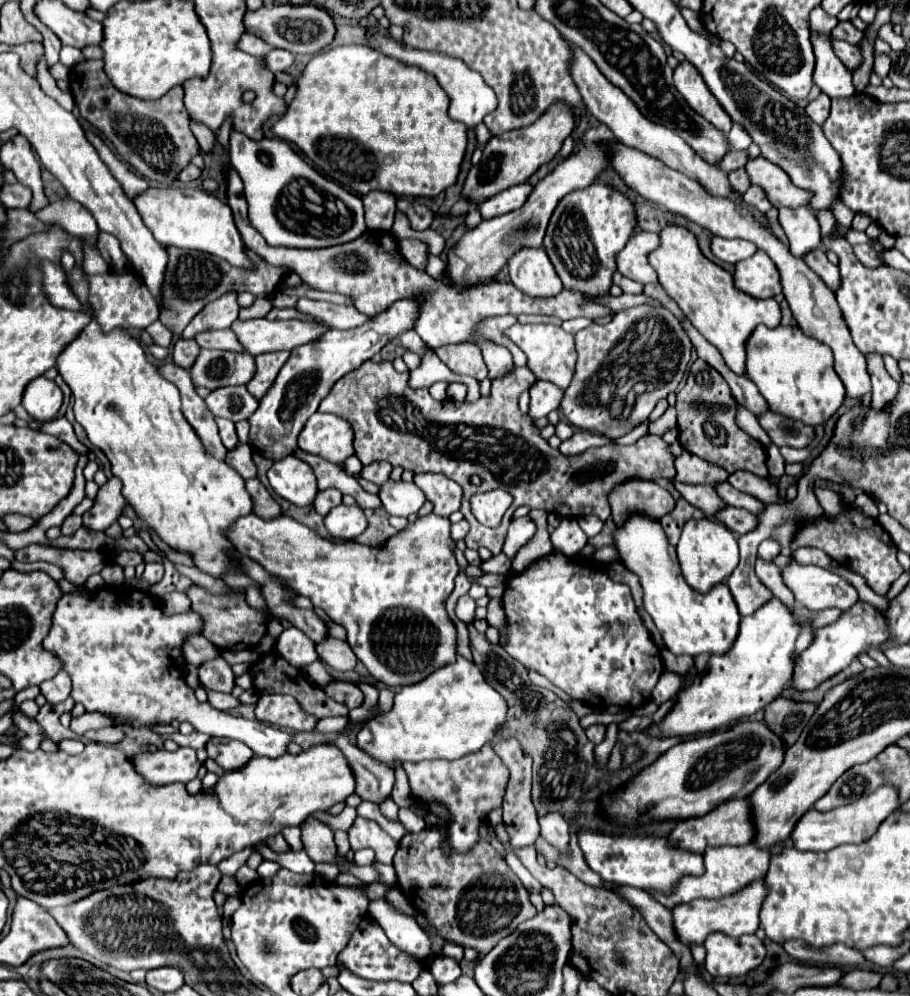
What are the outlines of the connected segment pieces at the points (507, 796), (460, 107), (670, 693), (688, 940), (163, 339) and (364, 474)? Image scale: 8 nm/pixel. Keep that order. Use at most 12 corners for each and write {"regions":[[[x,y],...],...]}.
{"regions":[[[515,738],[495,754],[509,768],[503,824],[519,850],[539,838],[531,758]],[[367,34],[365,44],[431,72],[449,94],[449,116],[473,128],[495,92],[459,58]],[[663,672],[651,700],[667,702],[679,692],[679,674]],[[765,880],[727,898],[673,908],[687,946],[713,932],[755,934],[767,898]],[[159,320],[146,331],[157,345],[171,346],[173,334]],[[371,464],[359,472],[361,478],[385,484],[391,464]]]}

